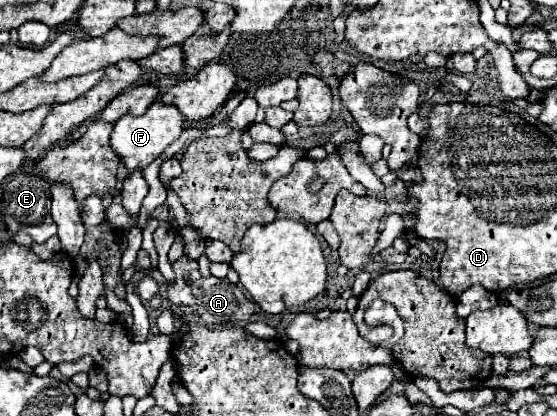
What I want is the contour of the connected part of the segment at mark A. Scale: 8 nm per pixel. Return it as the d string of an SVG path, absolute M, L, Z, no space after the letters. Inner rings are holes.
M181 256L179 260L175 260L171 264L173 272L175 272L175 280L167 284L167 300L181 308L181 306L189 306L191 312L199 318L203 318L203 322L207 326L211 324L235 324L235 322L249 322L251 314L255 312L255 302L245 294L245 290L239 284L229 282L227 278L215 278L215 276L203 276L199 272L199 264L197 260L189 258L189 256Z

